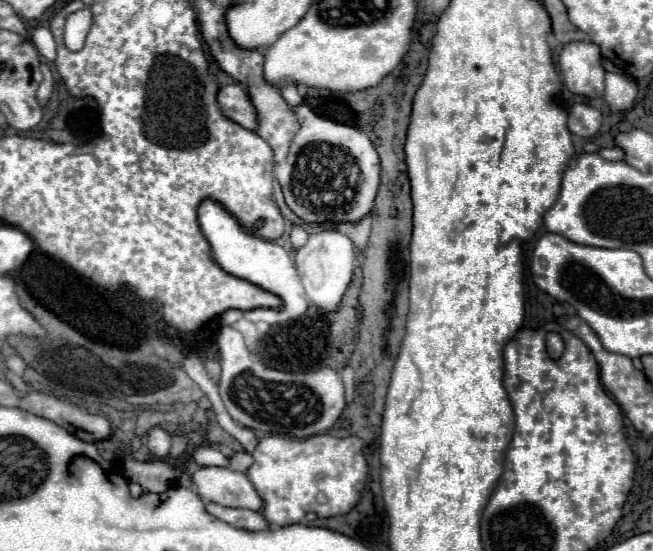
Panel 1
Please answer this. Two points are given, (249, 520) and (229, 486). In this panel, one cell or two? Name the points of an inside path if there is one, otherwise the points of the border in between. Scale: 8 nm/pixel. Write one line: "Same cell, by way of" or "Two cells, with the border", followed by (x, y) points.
Two cells, with the border (204, 502), (217, 503), (217, 505), (222, 505), (223, 507), (250, 509), (251, 511), (261, 512)

